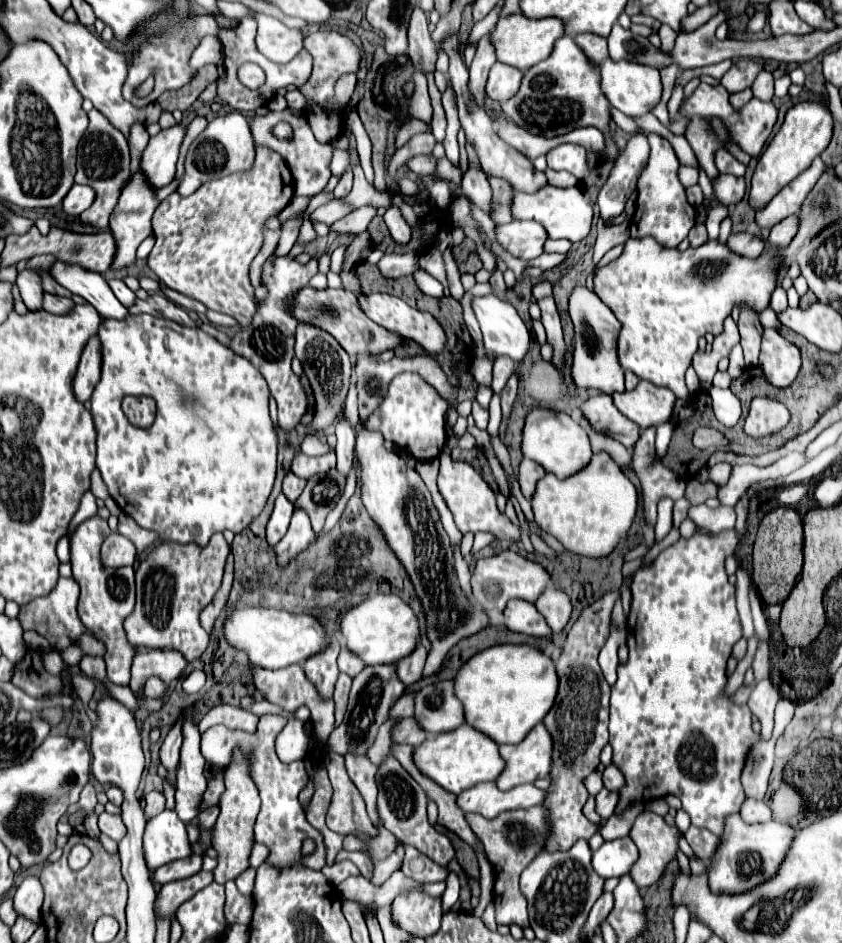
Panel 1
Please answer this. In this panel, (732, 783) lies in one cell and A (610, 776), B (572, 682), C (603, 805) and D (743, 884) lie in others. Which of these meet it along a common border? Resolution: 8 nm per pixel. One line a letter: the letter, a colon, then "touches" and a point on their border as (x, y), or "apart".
A: touches (620, 773)
B: touches (608, 714)
C: touches (617, 803)
D: touches (725, 822)

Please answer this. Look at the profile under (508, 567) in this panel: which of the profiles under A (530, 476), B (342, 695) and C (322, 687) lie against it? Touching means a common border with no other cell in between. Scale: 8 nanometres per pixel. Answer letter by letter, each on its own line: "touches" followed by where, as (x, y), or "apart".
A: apart
B: apart
C: apart

